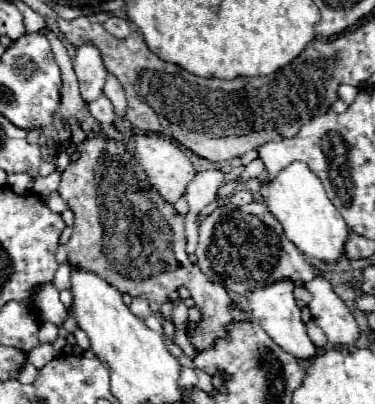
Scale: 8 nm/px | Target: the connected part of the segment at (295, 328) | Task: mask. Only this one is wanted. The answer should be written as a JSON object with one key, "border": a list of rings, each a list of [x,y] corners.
{"border":[[[281,280],[271,286],[265,286],[261,290],[255,290],[249,294],[249,310],[251,310],[251,320],[259,324],[269,338],[285,352],[293,354],[299,360],[311,360],[317,354],[317,346],[309,340],[305,324],[301,322],[299,308],[293,298],[293,282],[291,280]]]}

